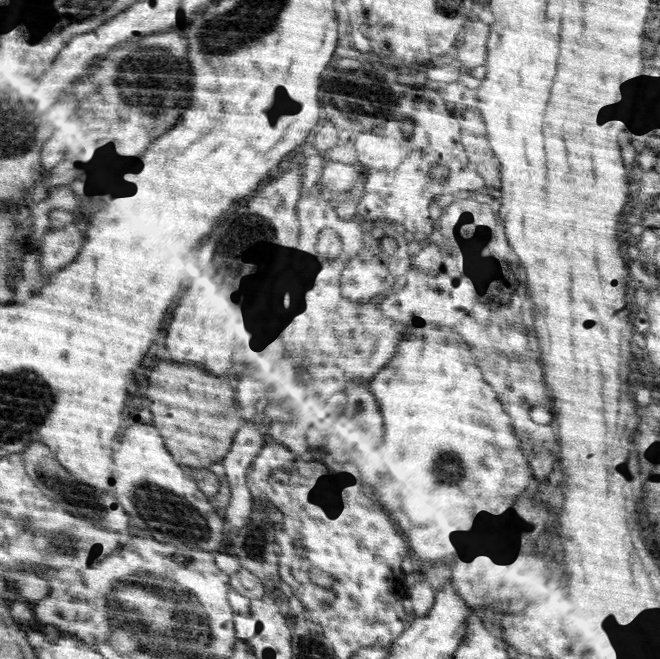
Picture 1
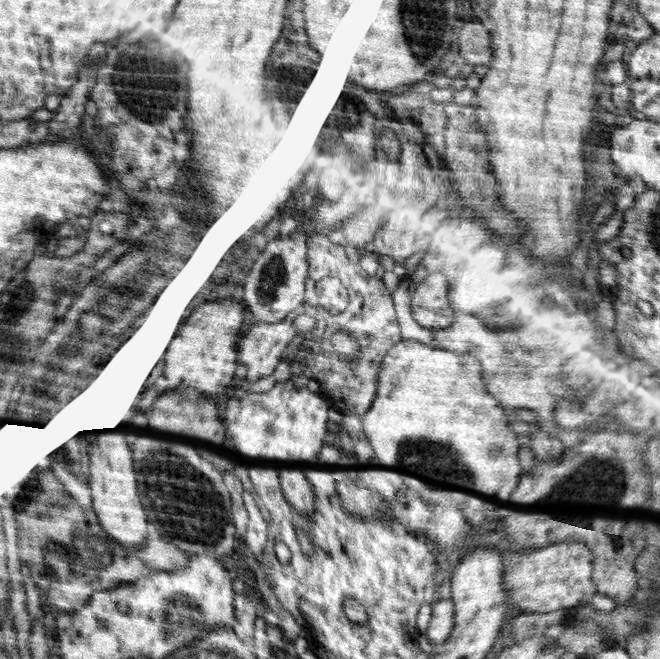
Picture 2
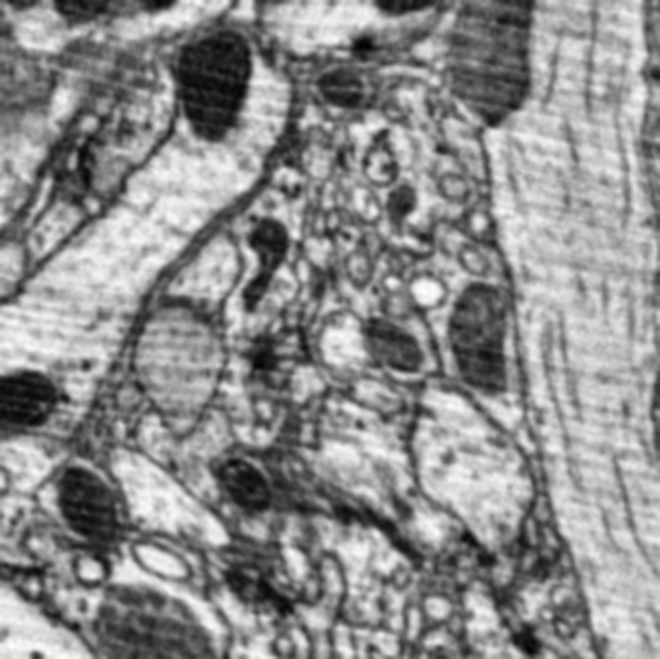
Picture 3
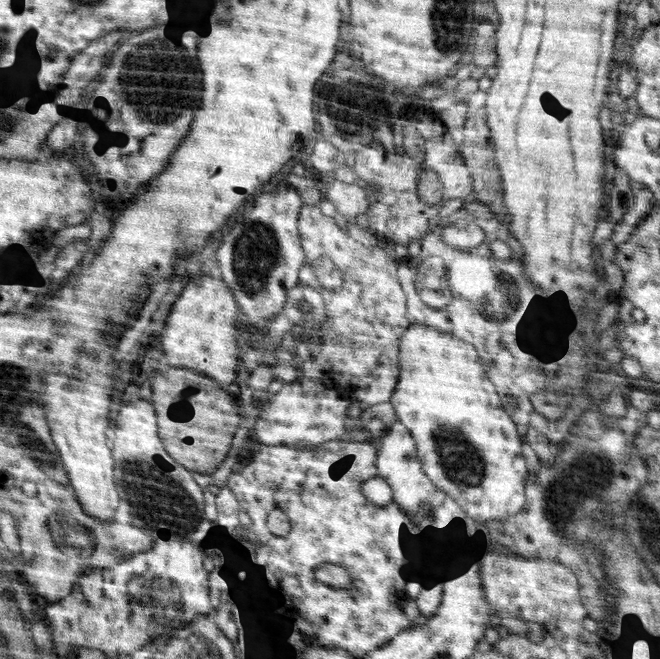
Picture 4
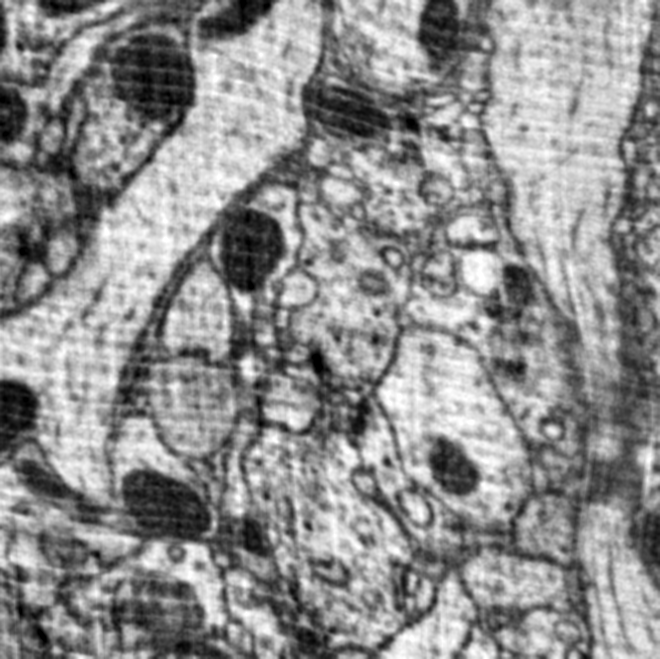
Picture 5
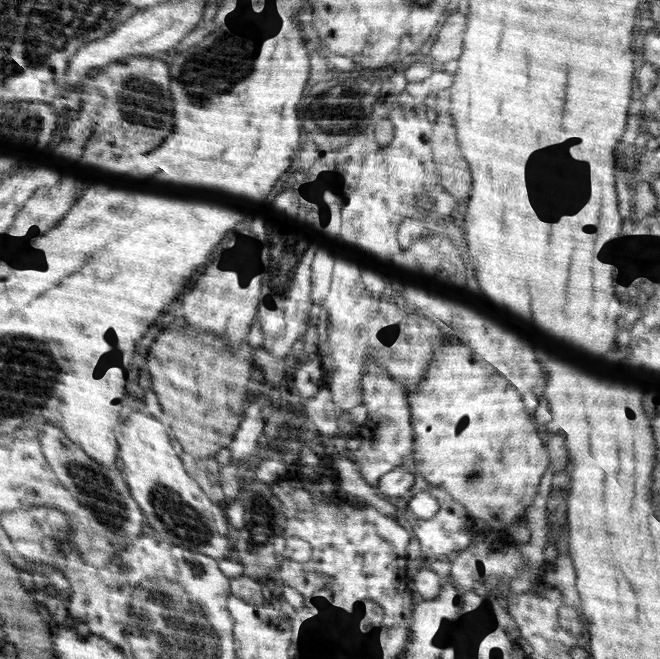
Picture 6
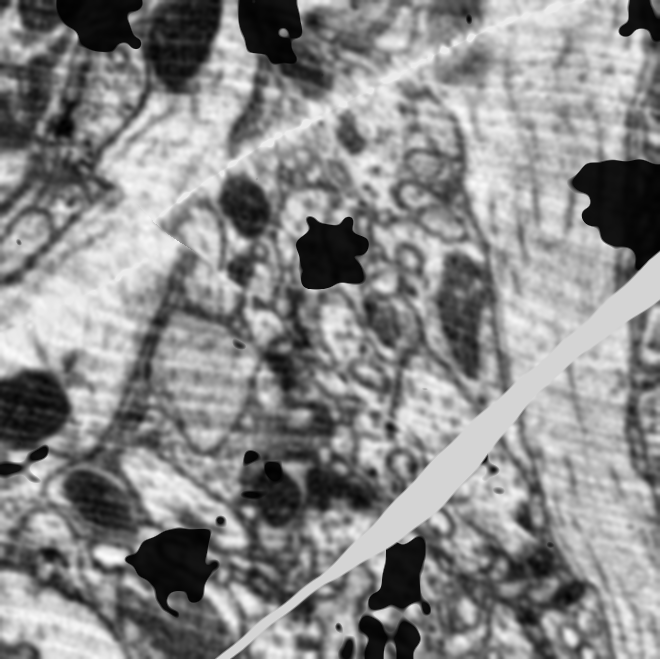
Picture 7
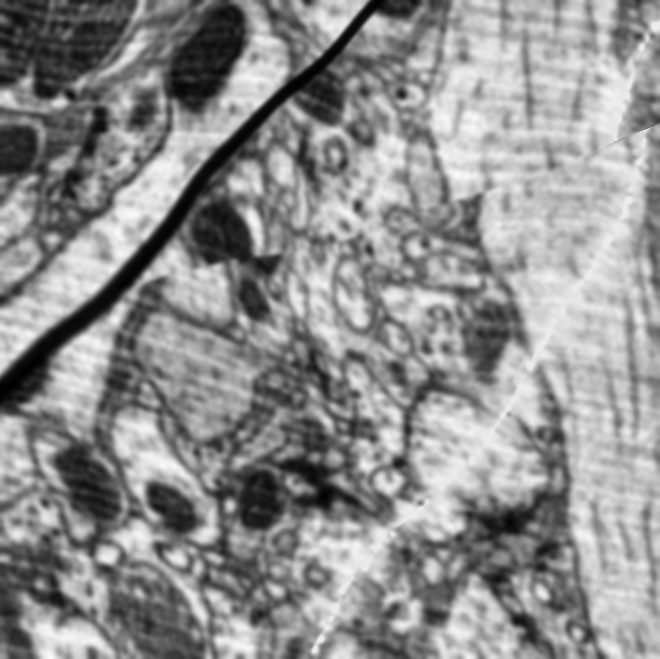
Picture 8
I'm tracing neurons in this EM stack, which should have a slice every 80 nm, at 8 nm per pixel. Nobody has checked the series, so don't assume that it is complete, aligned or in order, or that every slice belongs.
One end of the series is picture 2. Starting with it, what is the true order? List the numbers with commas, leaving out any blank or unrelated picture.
2, 4, 5, 1, 6, 8, 7, 3

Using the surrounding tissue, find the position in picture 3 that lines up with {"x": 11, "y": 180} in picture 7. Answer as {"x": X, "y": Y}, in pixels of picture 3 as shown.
{"x": 0, "y": 196}

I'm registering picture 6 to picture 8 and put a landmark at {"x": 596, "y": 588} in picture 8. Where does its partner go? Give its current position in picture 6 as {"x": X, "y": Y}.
{"x": 596, "y": 607}

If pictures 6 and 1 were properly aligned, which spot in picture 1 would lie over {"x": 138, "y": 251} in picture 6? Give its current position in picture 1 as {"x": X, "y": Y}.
{"x": 132, "y": 284}

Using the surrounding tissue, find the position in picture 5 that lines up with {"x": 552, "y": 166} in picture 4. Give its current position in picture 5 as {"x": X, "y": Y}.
{"x": 564, "y": 173}

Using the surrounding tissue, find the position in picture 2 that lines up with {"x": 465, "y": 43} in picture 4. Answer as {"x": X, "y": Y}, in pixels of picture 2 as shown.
{"x": 442, "y": 39}

